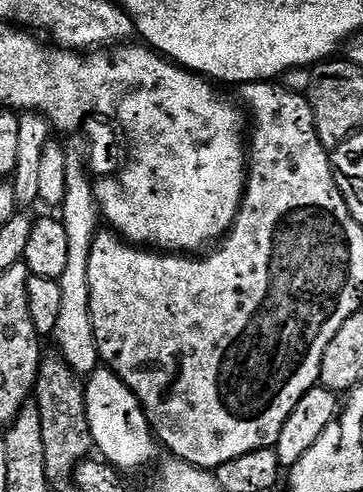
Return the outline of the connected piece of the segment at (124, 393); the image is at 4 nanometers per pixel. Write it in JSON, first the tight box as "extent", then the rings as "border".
{"extent":[85,370,157,473],"border":[[[97,370],[86,380],[85,405],[94,450],[112,467],[128,473],[127,471],[139,471],[151,462],[156,462],[157,440],[147,420],[147,414],[139,404],[139,398],[112,371]]]}

